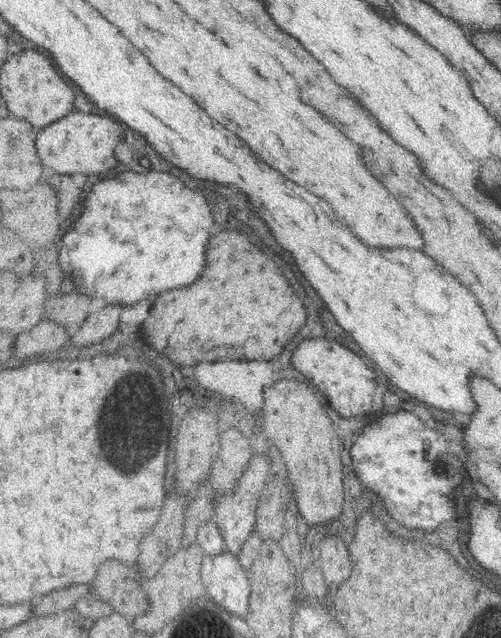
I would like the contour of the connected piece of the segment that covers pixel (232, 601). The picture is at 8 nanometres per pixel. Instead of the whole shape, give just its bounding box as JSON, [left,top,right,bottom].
[201,553,249,615]

